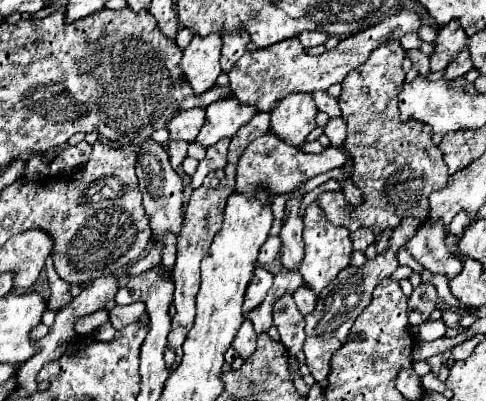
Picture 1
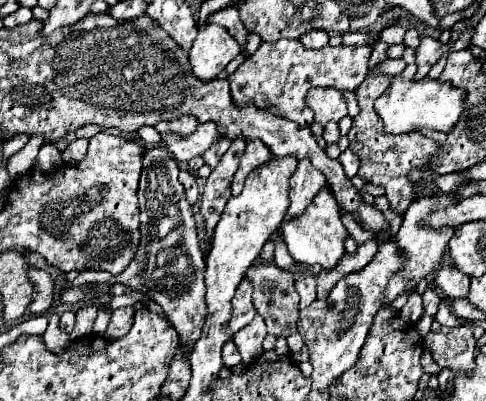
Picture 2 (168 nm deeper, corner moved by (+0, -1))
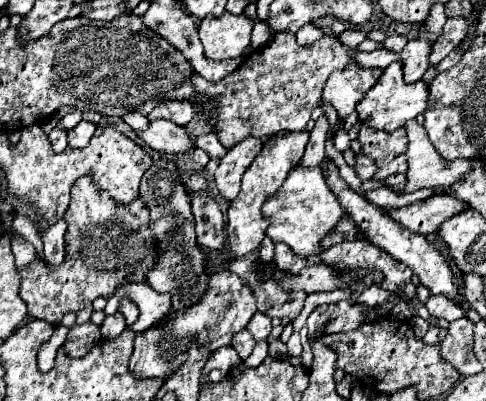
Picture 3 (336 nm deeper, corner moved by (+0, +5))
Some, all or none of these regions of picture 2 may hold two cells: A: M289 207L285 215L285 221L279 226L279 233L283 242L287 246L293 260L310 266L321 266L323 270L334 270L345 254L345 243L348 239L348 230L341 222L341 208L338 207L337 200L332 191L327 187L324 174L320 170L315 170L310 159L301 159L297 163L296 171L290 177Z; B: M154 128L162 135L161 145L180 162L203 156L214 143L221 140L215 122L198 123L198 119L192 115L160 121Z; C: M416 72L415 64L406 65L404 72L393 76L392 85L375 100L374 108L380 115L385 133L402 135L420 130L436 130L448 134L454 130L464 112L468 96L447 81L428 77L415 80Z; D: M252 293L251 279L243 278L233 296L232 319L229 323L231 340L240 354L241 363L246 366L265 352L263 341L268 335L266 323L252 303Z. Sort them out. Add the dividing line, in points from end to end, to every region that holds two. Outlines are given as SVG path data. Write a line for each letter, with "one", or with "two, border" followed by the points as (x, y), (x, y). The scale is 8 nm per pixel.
A: two, border (326, 187), (311, 200), (298, 217), (285, 220)
B: two, border (198, 123), (193, 132), (184, 137), (170, 132), (161, 134)
C: one
D: two, border (257, 313), (245, 325), (232, 336)

